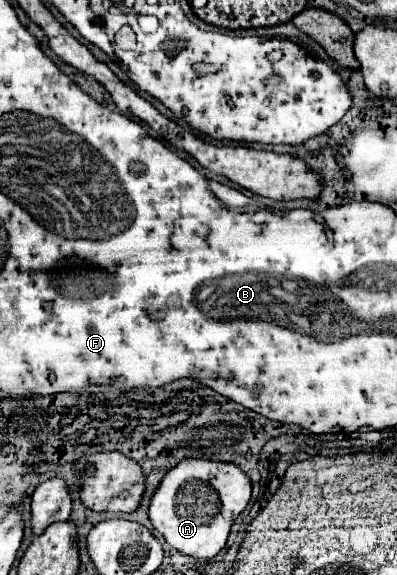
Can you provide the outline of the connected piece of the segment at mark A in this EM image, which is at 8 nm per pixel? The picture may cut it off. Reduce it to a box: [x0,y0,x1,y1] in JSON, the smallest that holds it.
[149,459,251,559]

